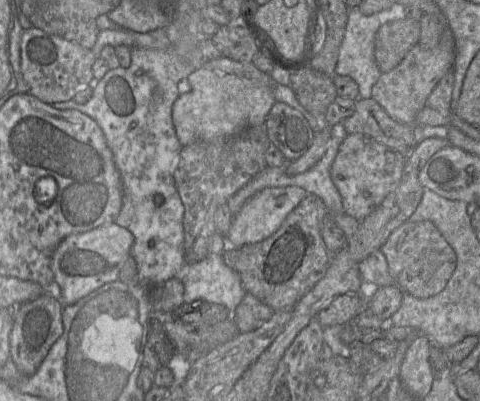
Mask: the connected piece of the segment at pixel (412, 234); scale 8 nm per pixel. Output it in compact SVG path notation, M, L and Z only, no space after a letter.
M428 220L402 224L392 232L380 249L395 284L403 293L416 298L424 299L440 293L456 268L455 251L438 228Z

